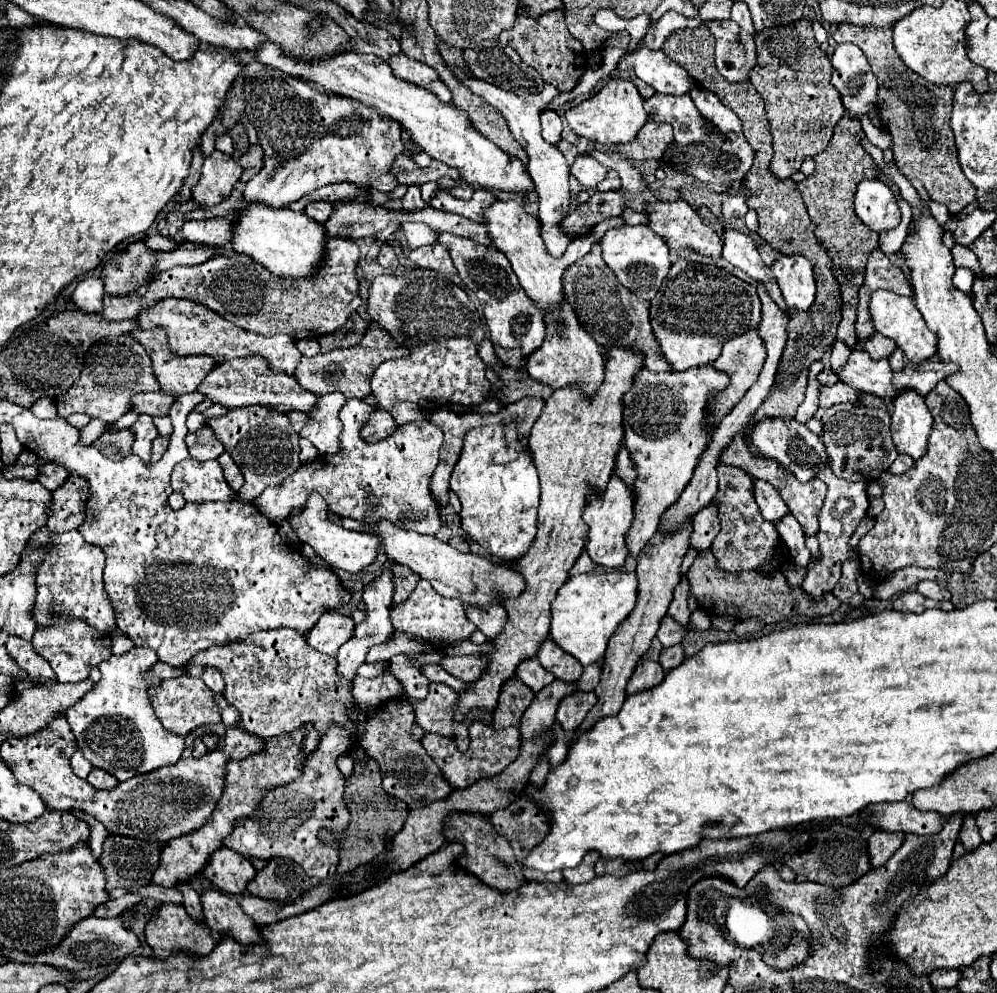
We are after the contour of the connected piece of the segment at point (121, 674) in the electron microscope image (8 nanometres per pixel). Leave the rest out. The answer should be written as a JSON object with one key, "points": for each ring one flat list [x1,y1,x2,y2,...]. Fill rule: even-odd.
{"points":[[134,647,128,653,112,655,98,665,102,679,94,689,64,713,84,757,94,767,112,773,118,781,174,765,184,751,184,737,162,727,148,699,152,681,146,681,142,673,156,661,156,653,146,647]]}

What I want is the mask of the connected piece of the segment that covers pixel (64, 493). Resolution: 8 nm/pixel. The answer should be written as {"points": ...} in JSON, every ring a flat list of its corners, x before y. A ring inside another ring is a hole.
{"points":[[70,475,62,487,52,491,48,505,46,529,54,535,78,529,84,521,84,507,88,499,88,483,80,475]]}

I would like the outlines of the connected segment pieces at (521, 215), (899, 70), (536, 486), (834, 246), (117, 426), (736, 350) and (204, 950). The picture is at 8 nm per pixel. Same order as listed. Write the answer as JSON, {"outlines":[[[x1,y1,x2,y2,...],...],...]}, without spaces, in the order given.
{"outlines":[[[496,199,492,205,484,207,484,211,482,211,482,225,486,227,486,233,490,233,490,241,494,243,496,249,500,249,508,257,522,289,530,295,530,299,540,309,544,309,544,313,548,313,548,309,554,309,556,305,562,303,562,273,564,273,564,269,568,265,572,265,576,259,584,257,590,251,590,245,599,241,608,229,621,227,624,224,625,222,620,216,604,220,593,228,592,235,574,239,574,245,568,247,566,255,556,259,556,257,548,255,548,251,542,243,538,219,534,215,526,213,520,203,516,203,512,199,508,199,508,201]],[[842,23,838,25,838,31,834,33,834,41,836,43,854,43,858,45,866,57,868,63,874,71,874,75,878,77,878,111,882,117,882,125,884,129,892,135,892,151,894,151,894,163,898,165,898,169,908,177,908,179,918,179,922,181,924,189,928,191,928,197,932,201,938,201,942,205,948,207,950,213,960,213,968,203,972,203,976,199,976,189,970,185,970,181,964,177,960,165,958,165,958,153,956,153,956,145,954,145,954,135,950,129,950,113,952,113,952,95,954,89,948,85,934,85,924,81,920,75,916,75,912,69,908,69,900,57,894,51,892,45,892,27,872,27,872,25,850,25,850,23]],[[514,425,470,429,462,455,452,471,450,487,460,497,460,523,470,541,484,547,502,563,512,563,526,555,536,533,540,483,532,457,518,441]],[[842,117,836,125,834,137,824,153,814,157,816,169,812,175,804,177,798,185,802,199,808,207,810,219,816,223,816,237,820,239,822,247,826,249,828,257,832,259,832,273,840,285,842,297,842,321,838,325,838,339,844,341,850,349,856,345,854,321,856,321,856,307,858,307,858,289,864,281,864,269,868,263,870,253,878,247,878,235,862,225,860,217,854,213,854,189,860,181,878,177,878,169,870,153,866,153,862,141,866,133,862,131,858,117]],[[132,409,123,415,120,419,118,419,118,421,111,423,110,427,106,429,106,432,129,429,138,420,139,417,140,414]],[[750,329,748,333,744,333,740,337,734,337,734,339,730,339,730,341,724,343,722,355,712,365,718,367,722,373,728,373,730,385,722,393,718,393,718,401,714,403,714,409,710,409,710,413,706,413,706,421,712,421,710,423,712,429,714,429,714,425,718,425,718,421,722,417,726,417,726,413,730,413,730,409,734,409,734,405,744,397,744,393,750,389,750,385,754,385,754,381,760,375,760,369,764,365,764,359,766,359,764,343,758,337,756,329]],[[176,903,160,905,158,911,154,913,154,917,150,919,150,923,146,925,144,935,146,935,146,943,152,947,156,957,168,957,180,949,184,949,188,953,196,953,196,955,208,955,216,945,216,939,214,939,210,927,206,925,206,921,192,919,186,913,184,905,176,905]]]}

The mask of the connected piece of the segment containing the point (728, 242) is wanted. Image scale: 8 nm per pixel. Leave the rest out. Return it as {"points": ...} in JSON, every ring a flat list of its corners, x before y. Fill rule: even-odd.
{"points":[[724,227,724,249,722,249,722,255,726,261,730,261,732,265,740,267,742,271,746,271,752,279,758,279,758,281,764,281,768,289,768,293,772,295,772,299,782,307,786,309,786,303,780,295,780,289,772,277,772,271,768,265,764,265,764,261,760,259,760,253,758,253,758,247,756,247,756,241,752,239,752,235,746,235,742,231,736,231,732,227]]}

